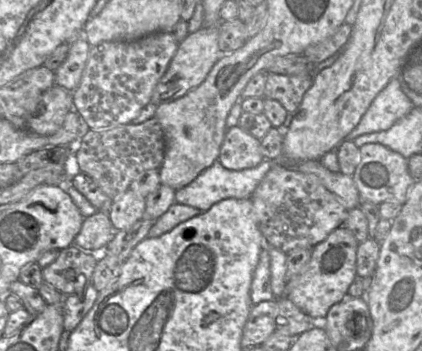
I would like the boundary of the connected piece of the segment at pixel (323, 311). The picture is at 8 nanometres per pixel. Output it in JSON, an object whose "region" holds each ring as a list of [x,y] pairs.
{"region":[[[341,226],[332,231],[313,248],[310,261],[302,271],[287,282],[284,296],[312,319],[326,318],[331,306],[349,297],[348,289],[357,277],[358,245],[357,239],[346,227]]]}

